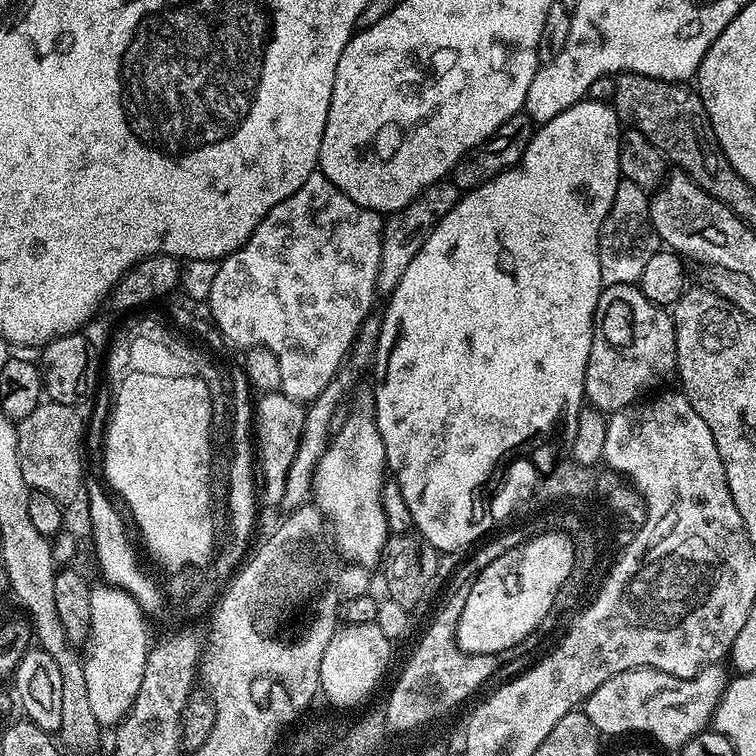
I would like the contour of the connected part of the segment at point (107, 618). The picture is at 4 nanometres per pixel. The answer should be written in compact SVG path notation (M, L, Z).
M93 585L89 600L89 628L81 664L94 718L98 719L101 727L112 728L129 712L142 684L150 647L148 618L132 595L114 586Z

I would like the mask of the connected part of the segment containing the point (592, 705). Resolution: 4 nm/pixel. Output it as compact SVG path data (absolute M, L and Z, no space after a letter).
M720 666L704 668L689 680L666 674L657 668L631 668L602 682L602 686L598 686L598 690L594 690L594 694L584 701L582 711L590 718L596 731L605 737L645 732L662 747L678 750L711 725L725 683L726 675Z

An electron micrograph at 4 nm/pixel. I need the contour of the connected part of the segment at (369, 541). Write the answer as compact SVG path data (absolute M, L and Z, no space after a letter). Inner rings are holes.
M368 402L360 412L360 420L348 416L344 425L337 427L334 440L340 443L340 452L329 450L312 473L311 499L330 525L334 537L334 548L341 552L347 563L360 564L369 570L381 563L384 547L390 535L386 516L381 510L380 491L384 480L378 476L364 475L371 464L387 465L386 450L382 442L382 434L378 434L376 425L376 406Z

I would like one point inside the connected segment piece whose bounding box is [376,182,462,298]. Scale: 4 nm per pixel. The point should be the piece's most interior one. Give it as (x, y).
(404, 232)

